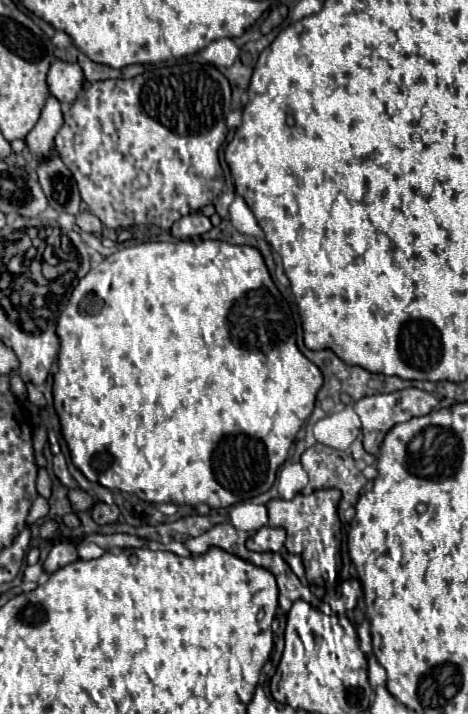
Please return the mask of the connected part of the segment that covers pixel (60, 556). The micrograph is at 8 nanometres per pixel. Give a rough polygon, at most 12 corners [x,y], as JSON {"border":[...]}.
{"border":[[67,542],[53,544],[43,562],[51,572],[79,560],[77,546]]}

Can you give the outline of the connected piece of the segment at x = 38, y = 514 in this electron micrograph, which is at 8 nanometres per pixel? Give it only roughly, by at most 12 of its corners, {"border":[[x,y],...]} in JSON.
{"border":[[38,496],[32,503],[26,525],[33,525],[49,513],[47,499]]}

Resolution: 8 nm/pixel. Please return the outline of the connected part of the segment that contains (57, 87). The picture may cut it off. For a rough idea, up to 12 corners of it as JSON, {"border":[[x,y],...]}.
{"border":[[53,60],[51,96],[71,104],[83,88],[77,64]]}

